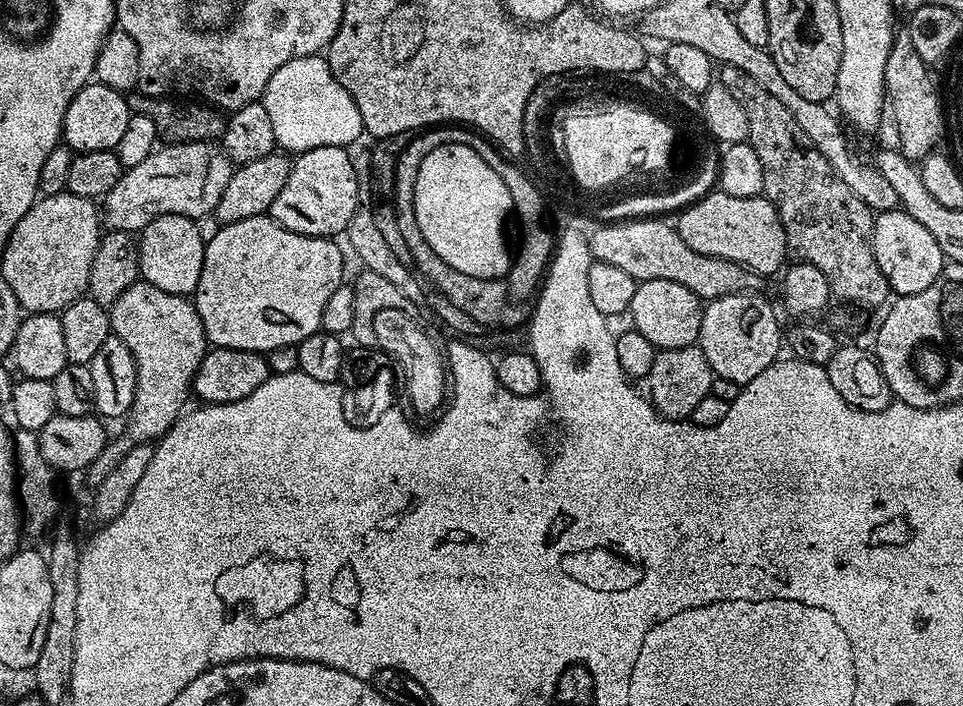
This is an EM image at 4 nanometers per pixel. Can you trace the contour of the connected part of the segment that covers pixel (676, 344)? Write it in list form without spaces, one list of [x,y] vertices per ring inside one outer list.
[[[642,280],[634,290],[630,309],[631,327],[642,334],[642,338],[648,339],[657,350],[681,348],[699,341],[703,313],[700,297],[686,290],[686,286],[678,286],[678,282],[665,280]]]

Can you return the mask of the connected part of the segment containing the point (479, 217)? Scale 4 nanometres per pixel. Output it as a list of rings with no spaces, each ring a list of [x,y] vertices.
[[[466,145],[438,146],[422,161],[414,187],[414,214],[423,238],[443,262],[476,278],[499,280],[507,277],[513,257],[504,241],[504,219],[509,219],[514,208],[514,192],[509,181],[499,171],[491,169]]]

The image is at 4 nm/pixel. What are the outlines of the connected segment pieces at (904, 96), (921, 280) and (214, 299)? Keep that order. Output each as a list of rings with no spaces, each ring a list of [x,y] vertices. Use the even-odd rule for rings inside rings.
[[[900,30],[892,37],[890,58],[886,58],[884,86],[890,101],[890,116],[896,123],[896,136],[900,139],[898,151],[913,162],[919,162],[937,147],[940,131],[944,128],[944,108],[940,105],[940,92],[932,81],[933,69],[914,50],[910,34]]]
[[[894,207],[881,211],[872,221],[872,249],[878,262],[878,270],[886,274],[889,289],[897,297],[918,294],[938,278],[945,266],[946,259],[930,230],[918,222],[918,218],[910,218],[910,214]]]
[[[271,215],[251,216],[242,218],[233,224],[220,224],[213,236],[207,237],[204,245],[204,261],[202,262],[202,278],[198,278],[198,286],[194,293],[194,303],[198,314],[202,318],[204,333],[208,335],[208,342],[214,348],[233,348],[234,350],[246,350],[267,354],[278,346],[298,346],[306,338],[310,338],[315,332],[321,331],[322,310],[334,290],[338,290],[344,277],[343,256],[340,253],[341,245],[335,239],[327,236],[307,236],[306,234],[294,234],[286,230]]]

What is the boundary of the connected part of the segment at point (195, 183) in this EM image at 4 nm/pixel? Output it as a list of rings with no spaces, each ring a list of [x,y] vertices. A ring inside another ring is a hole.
[[[186,142],[185,144],[164,144],[138,166],[125,170],[118,178],[118,186],[102,198],[102,212],[106,224],[114,232],[143,233],[154,218],[166,214],[182,214],[201,218],[215,213],[218,198],[230,182],[234,165],[227,152],[216,142]]]

